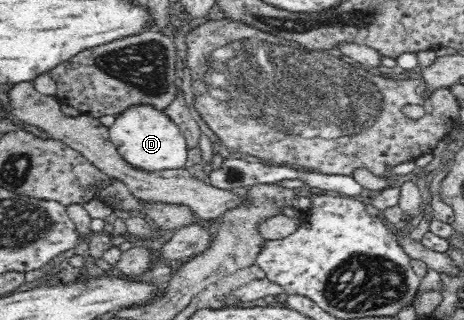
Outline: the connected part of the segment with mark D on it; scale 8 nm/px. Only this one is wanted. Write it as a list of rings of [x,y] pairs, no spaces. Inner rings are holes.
[[[151,104],[127,106],[121,113],[115,115],[115,122],[108,127],[108,134],[119,155],[123,156],[129,165],[147,171],[185,167],[188,145],[181,128],[164,110],[157,109]]]

